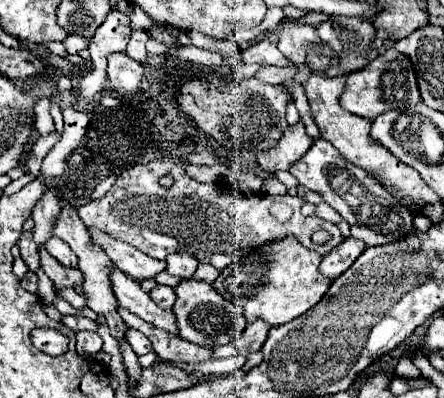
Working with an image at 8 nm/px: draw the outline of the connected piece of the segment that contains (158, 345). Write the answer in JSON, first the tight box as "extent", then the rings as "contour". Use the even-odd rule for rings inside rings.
{"extent":[119,309,211,363],"contour":[[[119,309],[121,319],[129,325],[141,331],[145,337],[149,337],[155,353],[165,361],[177,361],[177,363],[203,363],[211,359],[211,349],[201,345],[191,345],[189,341],[183,341],[179,335],[171,335],[163,329],[155,329],[153,325],[147,325],[147,321],[135,317],[127,309]]]}

